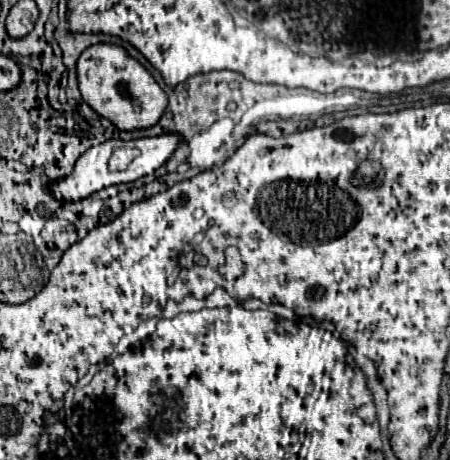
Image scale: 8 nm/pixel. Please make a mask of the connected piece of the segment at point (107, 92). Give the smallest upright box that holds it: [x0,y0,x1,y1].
[77,45,167,131]

